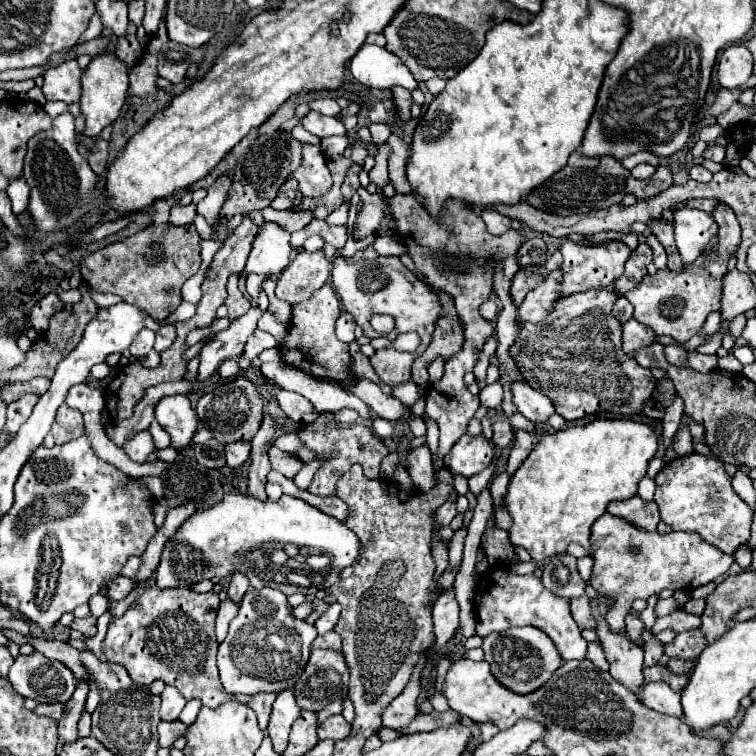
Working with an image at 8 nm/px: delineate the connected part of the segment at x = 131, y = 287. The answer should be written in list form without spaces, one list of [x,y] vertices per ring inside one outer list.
[[[160,223],[160,225],[150,225],[130,237],[126,237],[124,241],[118,243],[110,243],[90,255],[86,255],[82,259],[82,277],[84,281],[98,293],[112,293],[122,297],[126,303],[136,305],[140,309],[146,309],[154,319],[166,319],[176,307],[178,307],[178,299],[180,299],[180,289],[182,285],[198,273],[200,269],[200,235],[196,233],[196,227],[184,225],[184,227],[176,227],[170,223]]]

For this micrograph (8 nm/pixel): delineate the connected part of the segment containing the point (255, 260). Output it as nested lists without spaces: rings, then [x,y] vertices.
[[[270,221],[264,223],[252,243],[252,251],[246,261],[246,273],[258,275],[280,275],[290,263],[290,233],[286,229],[272,225]]]

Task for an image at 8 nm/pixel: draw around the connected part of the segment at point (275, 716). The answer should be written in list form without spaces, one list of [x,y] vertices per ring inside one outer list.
[[[284,689],[276,693],[276,701],[274,701],[274,709],[272,709],[272,717],[270,717],[270,739],[274,743],[274,751],[282,753],[288,745],[290,739],[290,729],[294,725],[294,721],[298,719],[300,707],[296,705],[294,693],[292,689]]]

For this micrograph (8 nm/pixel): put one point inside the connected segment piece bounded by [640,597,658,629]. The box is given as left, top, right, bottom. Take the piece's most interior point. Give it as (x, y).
(648, 616)

